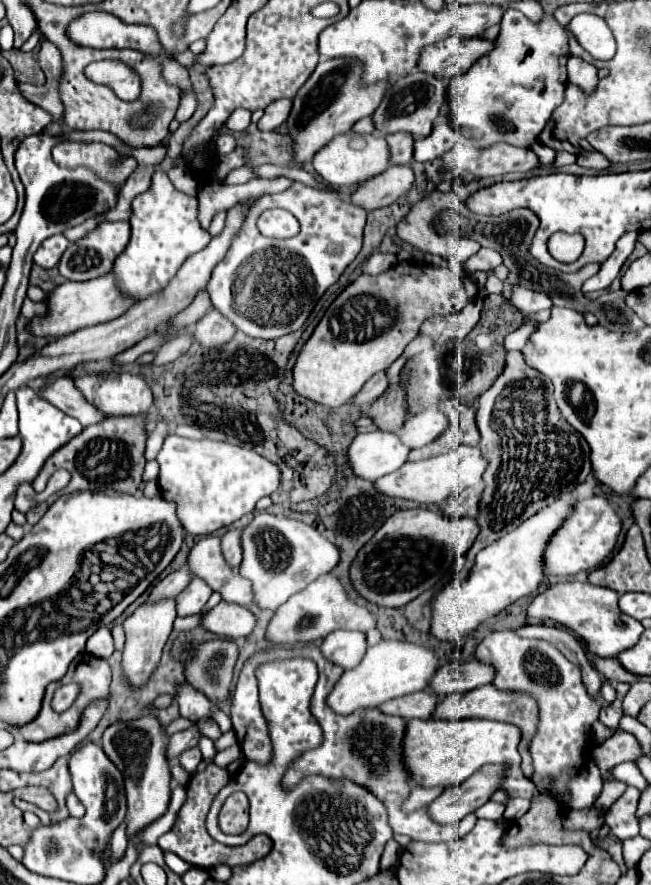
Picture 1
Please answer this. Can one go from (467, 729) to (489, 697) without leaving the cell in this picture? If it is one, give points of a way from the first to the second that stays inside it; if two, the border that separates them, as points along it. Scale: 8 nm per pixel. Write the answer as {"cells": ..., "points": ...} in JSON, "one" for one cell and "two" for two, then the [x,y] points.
{"cells":"two","points":[[432,717],[438,720],[451,721],[467,719],[486,719],[513,724],[521,730],[522,741],[519,743],[519,751]]}

